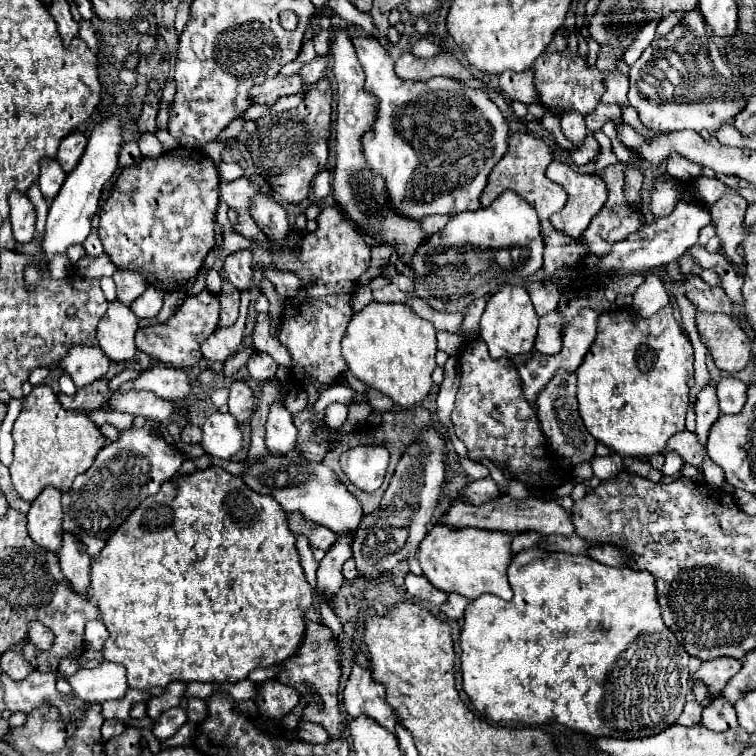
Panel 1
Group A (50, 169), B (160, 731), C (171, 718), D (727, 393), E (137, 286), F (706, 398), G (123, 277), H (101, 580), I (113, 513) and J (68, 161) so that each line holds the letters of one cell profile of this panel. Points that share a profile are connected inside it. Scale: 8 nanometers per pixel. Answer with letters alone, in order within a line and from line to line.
A
B C
D
E G
F
H
I
J

